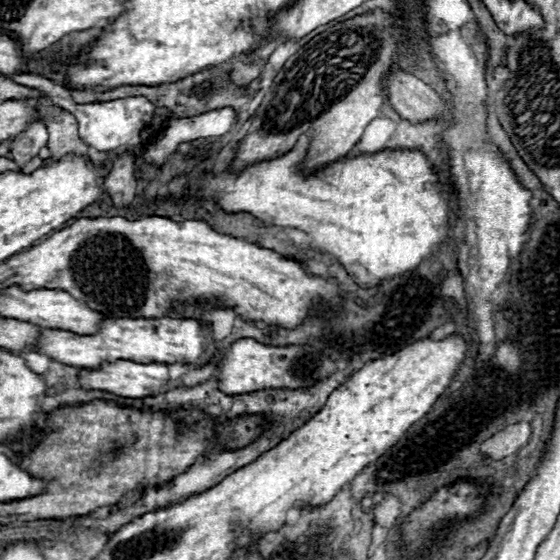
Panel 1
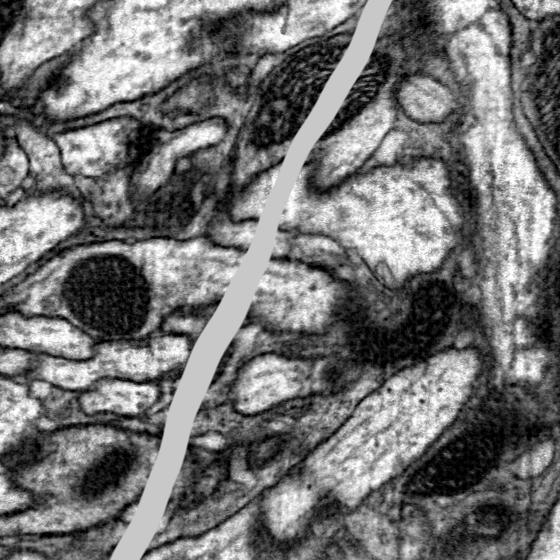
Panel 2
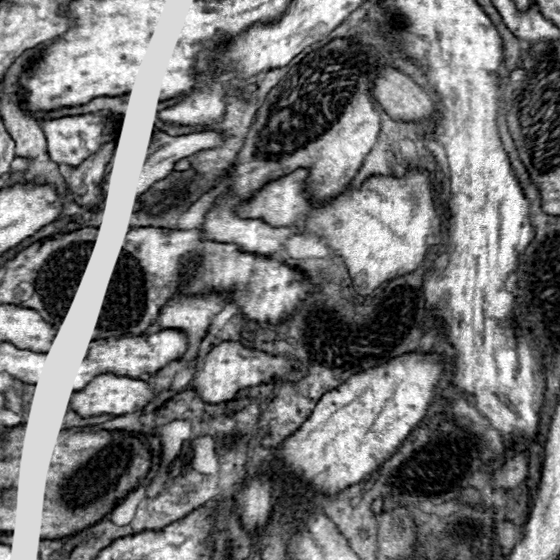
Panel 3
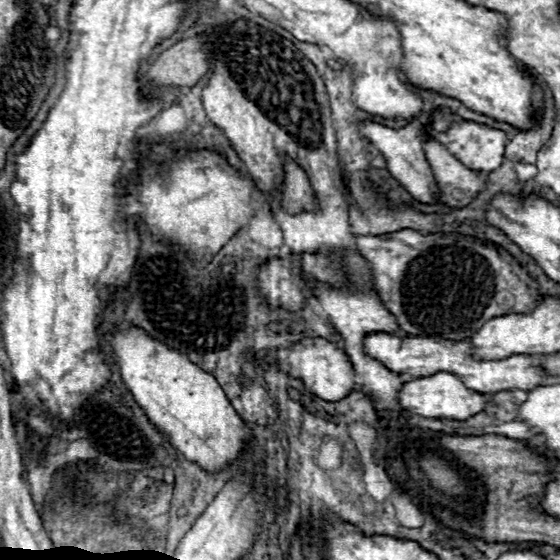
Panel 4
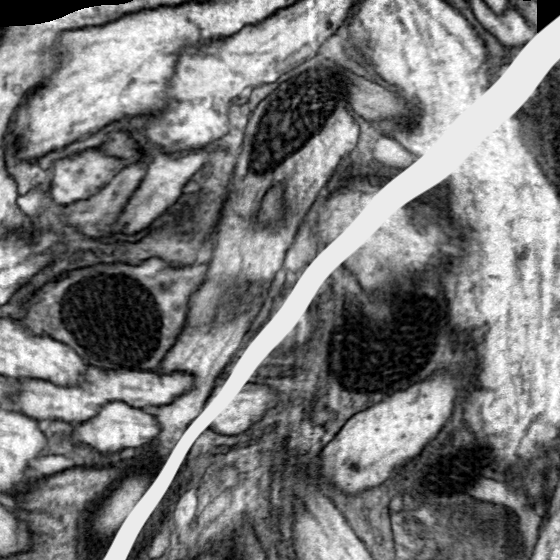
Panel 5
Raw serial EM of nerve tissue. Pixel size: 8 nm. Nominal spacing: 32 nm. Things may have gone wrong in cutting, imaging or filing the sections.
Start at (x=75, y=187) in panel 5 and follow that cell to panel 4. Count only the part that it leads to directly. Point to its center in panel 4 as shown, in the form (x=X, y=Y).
(x=481, y=149)

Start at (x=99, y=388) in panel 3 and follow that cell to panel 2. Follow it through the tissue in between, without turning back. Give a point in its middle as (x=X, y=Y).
(x=108, y=397)

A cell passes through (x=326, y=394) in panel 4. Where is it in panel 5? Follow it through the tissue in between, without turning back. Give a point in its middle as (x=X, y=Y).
(x=241, y=405)

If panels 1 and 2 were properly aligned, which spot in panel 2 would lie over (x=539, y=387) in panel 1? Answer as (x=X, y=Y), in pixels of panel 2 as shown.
(x=559, y=399)

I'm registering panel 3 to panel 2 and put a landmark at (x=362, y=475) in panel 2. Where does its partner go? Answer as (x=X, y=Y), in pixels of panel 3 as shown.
(x=338, y=471)

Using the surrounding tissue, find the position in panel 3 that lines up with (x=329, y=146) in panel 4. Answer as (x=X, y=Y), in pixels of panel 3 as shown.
(x=243, y=159)

